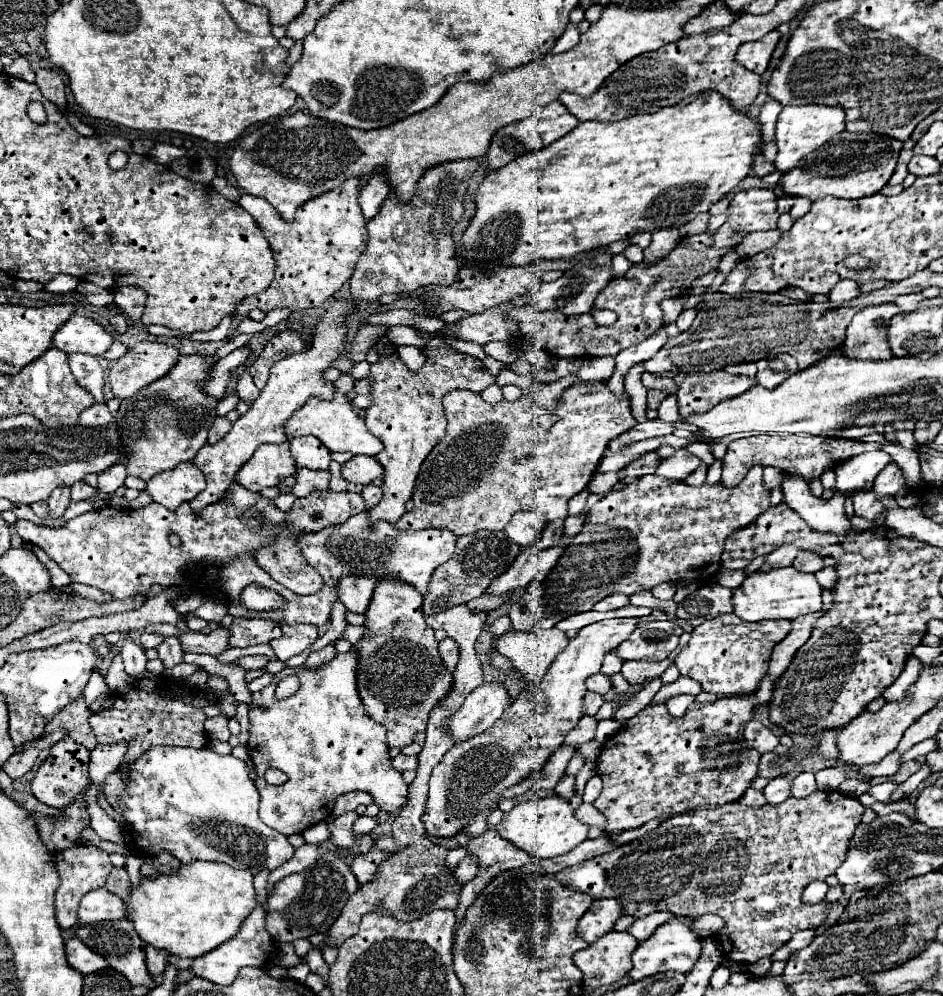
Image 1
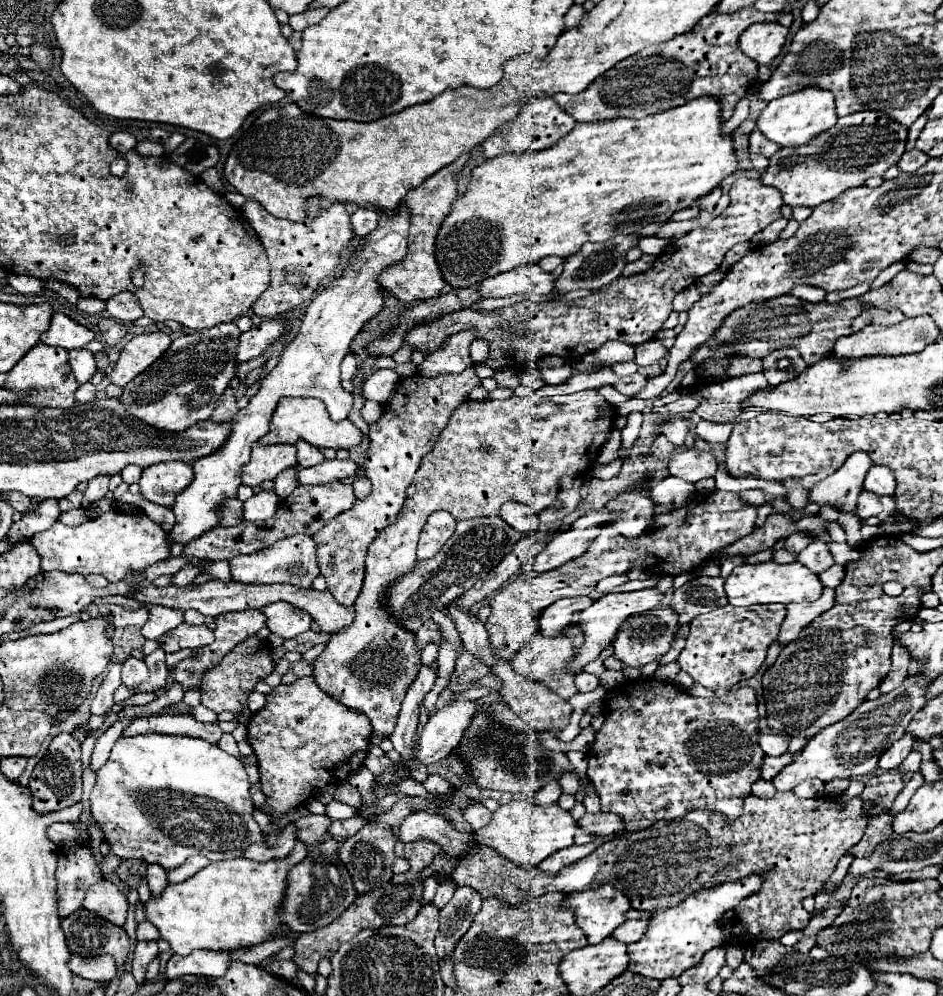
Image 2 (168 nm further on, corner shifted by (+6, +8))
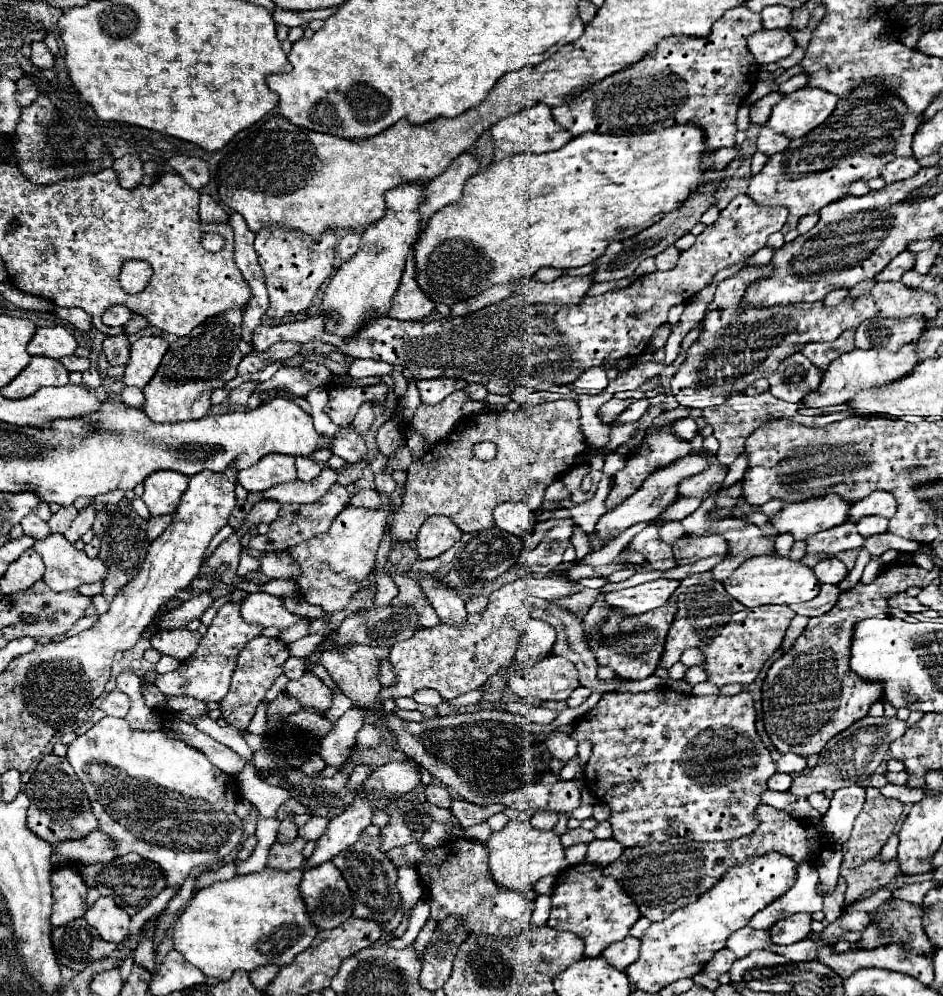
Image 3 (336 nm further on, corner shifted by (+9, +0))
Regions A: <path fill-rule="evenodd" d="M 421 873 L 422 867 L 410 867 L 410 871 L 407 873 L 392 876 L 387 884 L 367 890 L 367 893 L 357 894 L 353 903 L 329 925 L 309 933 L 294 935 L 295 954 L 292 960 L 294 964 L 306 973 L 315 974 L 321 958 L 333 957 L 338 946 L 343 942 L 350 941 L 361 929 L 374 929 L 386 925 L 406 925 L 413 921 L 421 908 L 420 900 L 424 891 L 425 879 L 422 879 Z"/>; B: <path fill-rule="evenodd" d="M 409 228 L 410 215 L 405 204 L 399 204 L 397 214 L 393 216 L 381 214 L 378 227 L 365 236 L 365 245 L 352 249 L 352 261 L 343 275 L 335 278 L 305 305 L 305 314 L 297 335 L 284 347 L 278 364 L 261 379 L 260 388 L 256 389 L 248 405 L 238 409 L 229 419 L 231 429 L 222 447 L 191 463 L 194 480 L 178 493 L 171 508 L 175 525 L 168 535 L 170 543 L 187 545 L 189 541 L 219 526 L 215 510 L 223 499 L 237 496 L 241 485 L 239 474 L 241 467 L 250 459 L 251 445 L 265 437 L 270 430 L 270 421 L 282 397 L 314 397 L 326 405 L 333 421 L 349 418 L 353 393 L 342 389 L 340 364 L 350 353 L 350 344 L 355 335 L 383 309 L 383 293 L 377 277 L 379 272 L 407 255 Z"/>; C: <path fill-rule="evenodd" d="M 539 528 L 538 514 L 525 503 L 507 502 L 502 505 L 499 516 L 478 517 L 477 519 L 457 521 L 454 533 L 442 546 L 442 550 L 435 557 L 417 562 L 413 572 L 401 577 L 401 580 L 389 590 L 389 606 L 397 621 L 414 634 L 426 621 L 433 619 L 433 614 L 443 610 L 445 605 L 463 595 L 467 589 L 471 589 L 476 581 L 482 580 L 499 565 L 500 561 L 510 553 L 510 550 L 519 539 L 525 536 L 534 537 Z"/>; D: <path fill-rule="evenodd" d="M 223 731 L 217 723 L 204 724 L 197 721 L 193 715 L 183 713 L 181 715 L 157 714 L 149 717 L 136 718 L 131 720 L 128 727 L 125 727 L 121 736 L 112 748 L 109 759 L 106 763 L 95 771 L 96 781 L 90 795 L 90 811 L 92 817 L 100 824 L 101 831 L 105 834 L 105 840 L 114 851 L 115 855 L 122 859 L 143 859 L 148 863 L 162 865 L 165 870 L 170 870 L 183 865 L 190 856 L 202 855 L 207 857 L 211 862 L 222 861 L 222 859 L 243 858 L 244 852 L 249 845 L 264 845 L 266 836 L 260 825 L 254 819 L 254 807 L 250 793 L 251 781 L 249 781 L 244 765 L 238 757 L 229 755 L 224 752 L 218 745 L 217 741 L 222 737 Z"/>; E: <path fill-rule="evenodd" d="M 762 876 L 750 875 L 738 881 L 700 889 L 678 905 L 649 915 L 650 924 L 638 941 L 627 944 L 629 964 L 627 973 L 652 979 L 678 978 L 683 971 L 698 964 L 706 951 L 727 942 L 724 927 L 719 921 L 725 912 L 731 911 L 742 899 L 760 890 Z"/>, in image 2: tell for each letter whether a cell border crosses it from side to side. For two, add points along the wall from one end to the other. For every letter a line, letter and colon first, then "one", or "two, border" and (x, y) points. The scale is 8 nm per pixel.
A: one
B: one
C: two, border (498, 516), (501, 516), (524, 536)
D: two, border (121, 736), (158, 732), (204, 738), (215, 744)
E: one

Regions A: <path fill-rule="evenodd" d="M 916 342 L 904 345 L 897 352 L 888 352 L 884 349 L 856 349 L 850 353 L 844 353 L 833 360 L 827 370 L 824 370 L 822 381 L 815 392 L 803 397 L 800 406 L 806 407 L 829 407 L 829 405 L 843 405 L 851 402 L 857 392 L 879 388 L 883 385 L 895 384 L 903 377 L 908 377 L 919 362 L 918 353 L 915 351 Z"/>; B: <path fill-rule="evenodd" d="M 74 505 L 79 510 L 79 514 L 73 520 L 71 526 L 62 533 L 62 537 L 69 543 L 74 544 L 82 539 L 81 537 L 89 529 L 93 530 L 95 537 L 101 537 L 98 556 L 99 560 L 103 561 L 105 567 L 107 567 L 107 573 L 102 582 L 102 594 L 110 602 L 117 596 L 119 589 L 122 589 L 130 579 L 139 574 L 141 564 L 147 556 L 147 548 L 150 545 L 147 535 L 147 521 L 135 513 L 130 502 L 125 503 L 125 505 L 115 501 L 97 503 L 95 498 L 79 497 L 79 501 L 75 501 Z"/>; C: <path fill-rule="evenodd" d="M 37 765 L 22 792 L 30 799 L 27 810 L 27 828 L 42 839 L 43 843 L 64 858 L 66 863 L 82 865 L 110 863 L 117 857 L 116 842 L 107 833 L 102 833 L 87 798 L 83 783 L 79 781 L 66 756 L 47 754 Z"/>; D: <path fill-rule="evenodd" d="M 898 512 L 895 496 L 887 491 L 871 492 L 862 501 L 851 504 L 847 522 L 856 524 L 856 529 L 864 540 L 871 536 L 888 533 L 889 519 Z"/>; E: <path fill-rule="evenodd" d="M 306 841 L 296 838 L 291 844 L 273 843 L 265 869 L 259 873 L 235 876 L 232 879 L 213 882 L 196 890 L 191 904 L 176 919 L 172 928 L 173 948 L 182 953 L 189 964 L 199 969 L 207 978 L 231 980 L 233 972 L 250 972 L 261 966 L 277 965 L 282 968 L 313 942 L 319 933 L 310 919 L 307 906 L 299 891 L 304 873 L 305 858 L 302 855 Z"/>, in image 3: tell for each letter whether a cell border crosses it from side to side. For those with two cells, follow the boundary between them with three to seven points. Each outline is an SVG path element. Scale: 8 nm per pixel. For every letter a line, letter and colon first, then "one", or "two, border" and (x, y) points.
A: one
B: two, border (79, 510), (88, 505), (94, 510), (92, 528)
C: two, border (97, 830), (89, 832), (81, 839), (64, 840), (52, 848)
D: two, border (888, 520), (880, 515), (868, 515), (863, 517), (857, 524)
E: two, border (266, 867), (276, 868), (280, 871), (303, 868)

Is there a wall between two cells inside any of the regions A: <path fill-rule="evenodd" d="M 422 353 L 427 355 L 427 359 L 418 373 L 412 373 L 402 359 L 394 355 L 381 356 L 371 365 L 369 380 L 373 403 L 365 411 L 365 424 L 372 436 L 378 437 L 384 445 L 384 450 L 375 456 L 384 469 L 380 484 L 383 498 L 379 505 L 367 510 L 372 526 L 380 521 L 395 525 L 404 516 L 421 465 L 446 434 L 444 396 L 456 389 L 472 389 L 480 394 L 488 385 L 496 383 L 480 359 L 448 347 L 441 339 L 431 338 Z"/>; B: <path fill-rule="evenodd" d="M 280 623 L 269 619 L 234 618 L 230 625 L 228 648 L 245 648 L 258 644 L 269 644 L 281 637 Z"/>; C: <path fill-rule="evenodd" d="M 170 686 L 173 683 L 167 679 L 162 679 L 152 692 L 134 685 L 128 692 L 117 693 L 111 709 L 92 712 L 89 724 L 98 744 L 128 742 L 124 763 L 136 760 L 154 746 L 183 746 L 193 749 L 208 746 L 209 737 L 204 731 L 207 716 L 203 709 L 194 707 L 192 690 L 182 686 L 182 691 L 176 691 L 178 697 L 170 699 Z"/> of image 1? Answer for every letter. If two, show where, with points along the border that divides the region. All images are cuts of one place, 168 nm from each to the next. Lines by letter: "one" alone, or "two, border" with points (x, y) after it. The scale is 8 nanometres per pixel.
A: one
B: one
C: one

